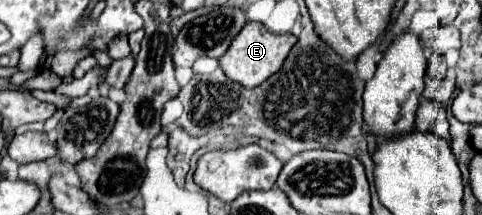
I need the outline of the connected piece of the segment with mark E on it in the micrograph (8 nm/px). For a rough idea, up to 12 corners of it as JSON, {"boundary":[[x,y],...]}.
{"boundary":[[250,20],[220,58],[230,80],[254,88],[280,70],[292,34]]}

